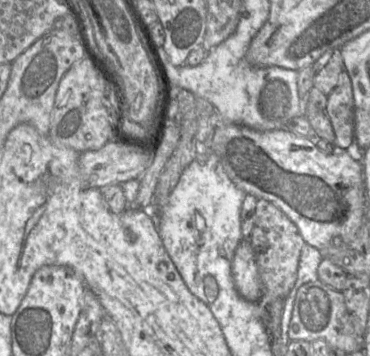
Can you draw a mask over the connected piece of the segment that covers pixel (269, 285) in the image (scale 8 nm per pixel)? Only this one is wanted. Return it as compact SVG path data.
M258 199L250 242L255 252L263 288L263 296L259 303L267 306L275 299L285 299L295 285L301 251L306 243L299 229L272 202Z

